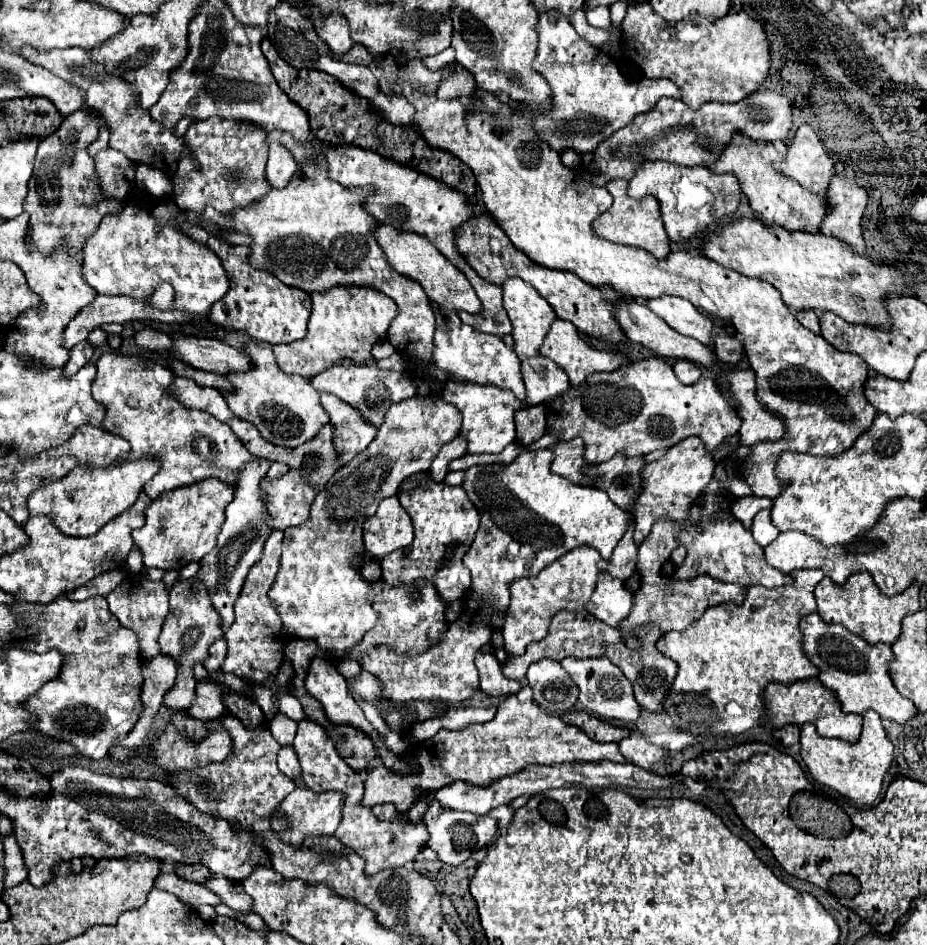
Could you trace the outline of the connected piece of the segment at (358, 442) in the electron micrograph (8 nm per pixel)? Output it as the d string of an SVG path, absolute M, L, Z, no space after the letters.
M319 392L319 400L335 426L335 448L339 452L339 462L347 464L371 444L377 436L377 428L367 422L357 408L329 392Z

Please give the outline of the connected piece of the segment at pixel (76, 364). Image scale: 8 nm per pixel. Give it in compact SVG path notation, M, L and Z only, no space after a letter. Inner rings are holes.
M87 340L77 344L75 348L71 348L71 358L69 358L69 364L65 364L65 372L69 372L69 376L73 376L73 372L81 370L93 358L95 352L97 352L97 348L93 344L89 344Z

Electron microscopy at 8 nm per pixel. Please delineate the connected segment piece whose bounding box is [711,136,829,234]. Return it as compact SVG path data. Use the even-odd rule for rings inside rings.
M737 136L737 140L729 144L729 150L721 154L721 160L711 170L735 174L735 178L741 184L741 190L751 202L753 212L763 224L769 224L769 226L777 224L789 232L817 234L825 214L829 212L827 196L809 192L801 188L801 184L797 184L793 178L783 176L779 170L773 168L773 162L777 160L783 160L783 156L775 150L773 144L753 144L751 140L745 140L745 136Z

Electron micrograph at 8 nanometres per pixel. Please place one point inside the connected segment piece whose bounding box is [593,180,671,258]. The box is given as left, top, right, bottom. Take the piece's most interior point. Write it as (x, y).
(637, 223)

